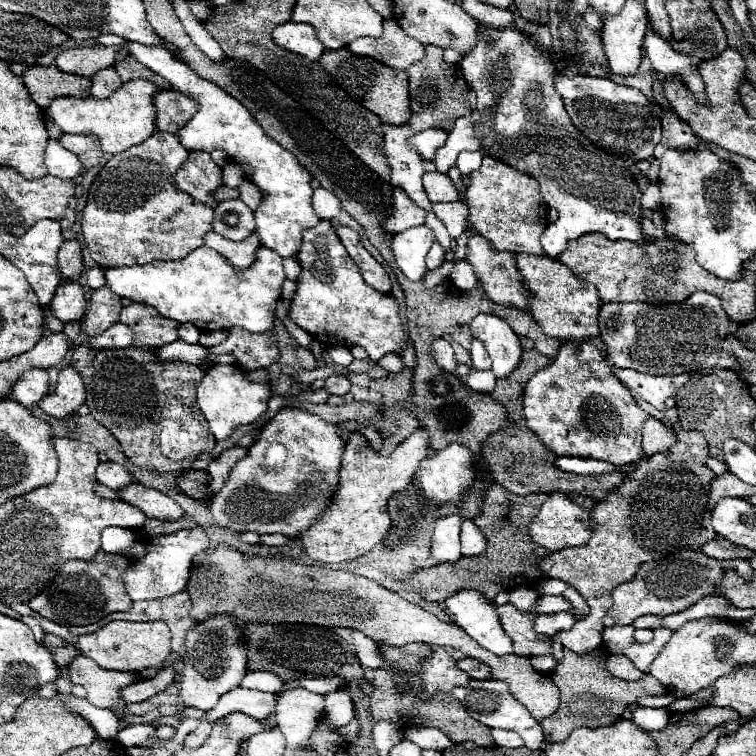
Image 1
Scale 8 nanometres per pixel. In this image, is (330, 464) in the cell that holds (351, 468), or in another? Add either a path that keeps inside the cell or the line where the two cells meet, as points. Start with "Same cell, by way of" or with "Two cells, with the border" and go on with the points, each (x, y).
Two cells, with the border (317, 517), (333, 500), (337, 490), (342, 456), (348, 445), (347, 437), (353, 431), (360, 430)

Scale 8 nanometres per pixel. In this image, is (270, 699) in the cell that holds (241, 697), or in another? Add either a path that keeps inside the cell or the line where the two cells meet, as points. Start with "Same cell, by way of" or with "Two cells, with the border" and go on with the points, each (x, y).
Same cell, by way of (255, 698)

